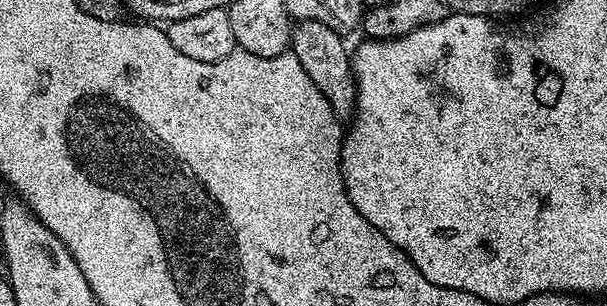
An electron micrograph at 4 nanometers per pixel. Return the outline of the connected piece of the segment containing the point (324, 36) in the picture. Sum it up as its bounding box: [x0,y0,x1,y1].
[290,18,358,120]

